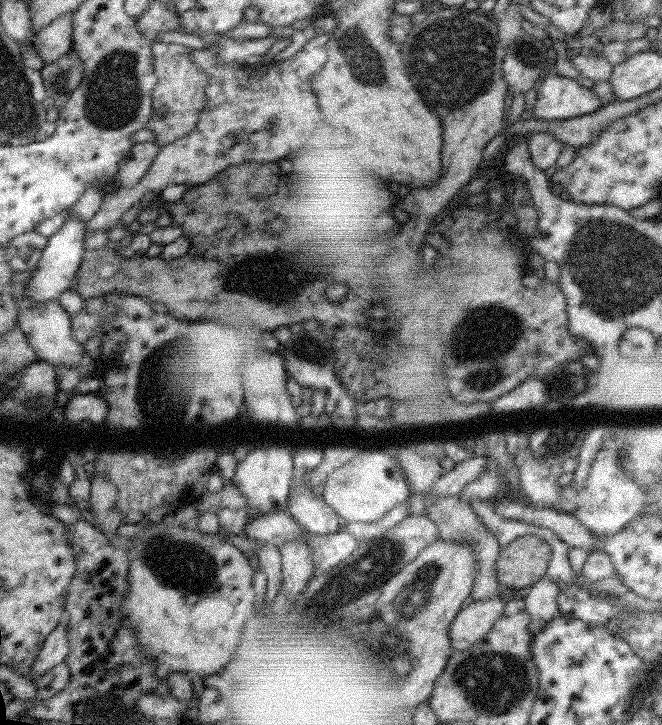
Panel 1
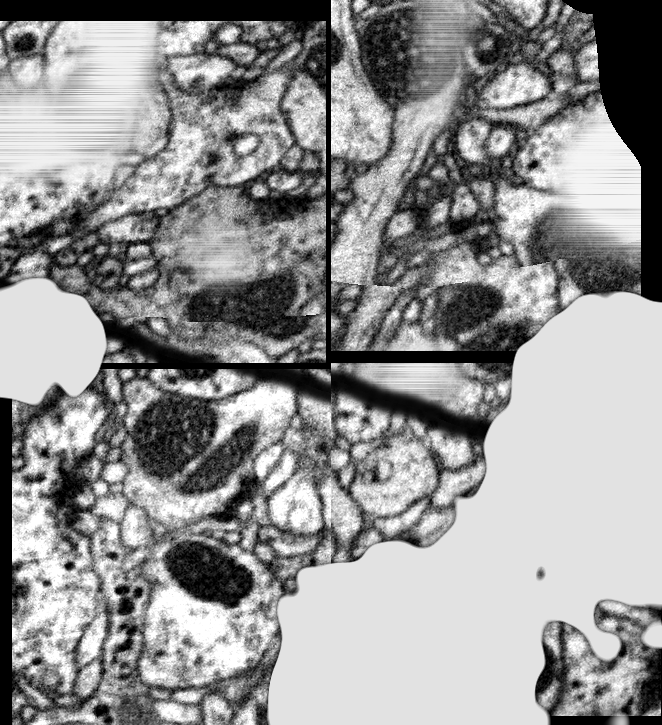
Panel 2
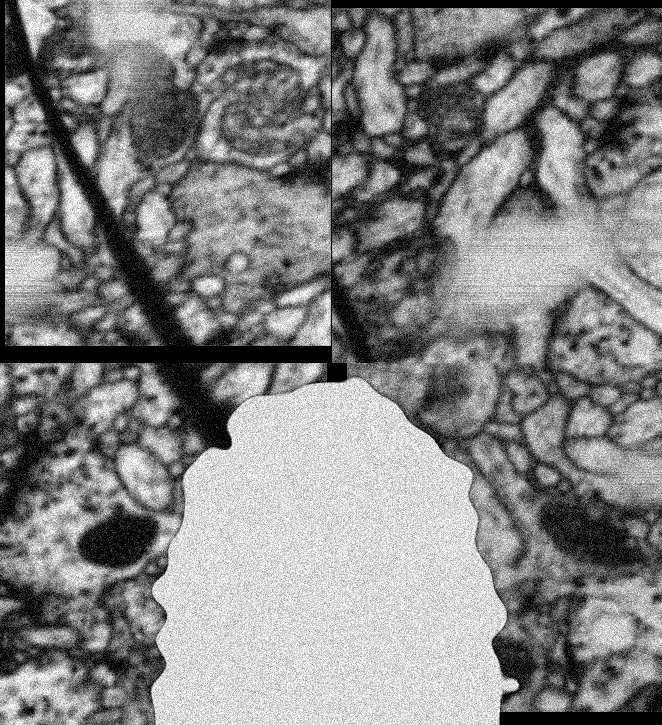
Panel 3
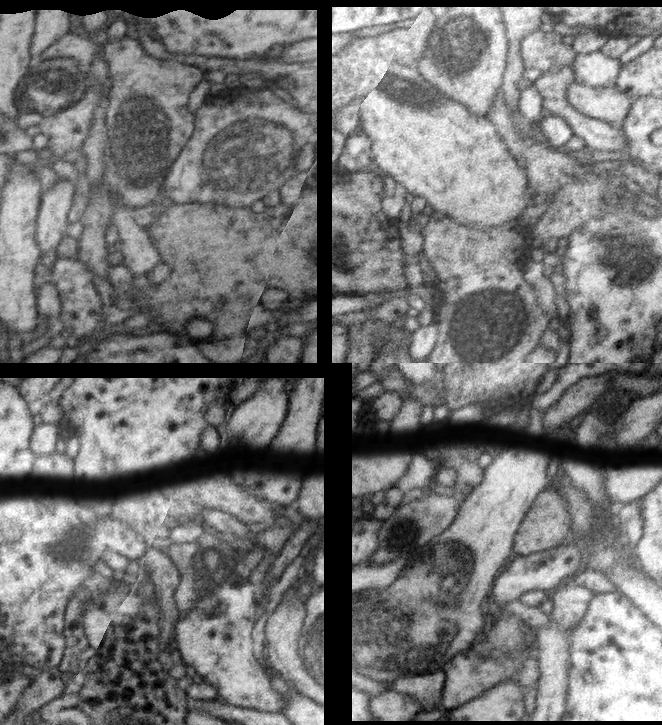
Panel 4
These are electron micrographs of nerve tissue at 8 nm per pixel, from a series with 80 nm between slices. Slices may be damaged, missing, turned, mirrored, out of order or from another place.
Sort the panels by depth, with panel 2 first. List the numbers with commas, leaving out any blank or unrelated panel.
2, 1, 4, 3

